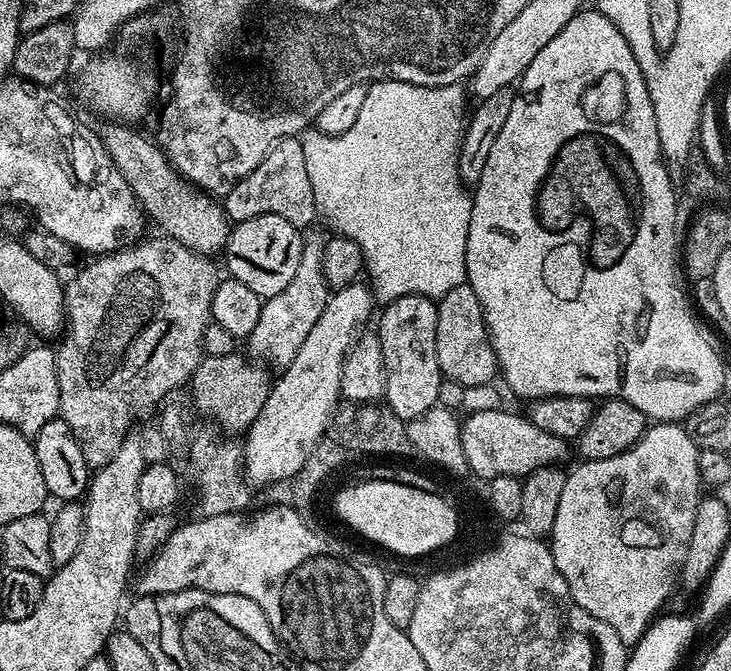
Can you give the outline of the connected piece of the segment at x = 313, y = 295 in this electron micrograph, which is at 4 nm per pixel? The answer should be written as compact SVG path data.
M309 235L302 246L302 258L298 258L298 270L294 270L294 278L290 278L290 286L286 286L286 290L264 300L262 314L258 314L258 326L254 326L254 330L246 338L246 344L249 344L256 352L264 352L265 358L263 357L263 359L269 365L277 364L277 369L283 370L288 367L290 362L294 362L294 354L298 354L302 342L306 342L306 334L310 334L314 322L318 322L318 318L322 318L322 310L326 310L330 289L322 268L323 257L324 240L321 237Z

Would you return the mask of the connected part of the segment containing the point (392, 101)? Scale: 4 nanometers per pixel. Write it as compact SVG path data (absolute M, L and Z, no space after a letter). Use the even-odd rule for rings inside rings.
M377 80L367 85L368 93L366 99L362 102L362 111L359 112L358 118L354 122L354 126L350 126L350 130L346 130L346 134L341 136L321 136L319 134L308 134L303 137L304 153L306 154L306 174L310 174L310 186L314 186L314 202L316 203L319 215L326 216L333 224L335 231L341 236L350 238L354 242L358 242L358 246L364 251L364 267L367 275L372 275L370 279L370 287L377 301L391 302L402 298L403 296L426 296L429 298L439 298L445 296L450 290L454 290L454 286L465 283L466 280L466 234L470 234L470 210L472 209L471 195L466 191L465 185L462 183L459 174L459 166L457 164L457 156L459 154L461 135L466 125L466 110L464 112L464 92L460 84L447 84L441 88L427 88L426 86L414 86L407 84L401 80Z

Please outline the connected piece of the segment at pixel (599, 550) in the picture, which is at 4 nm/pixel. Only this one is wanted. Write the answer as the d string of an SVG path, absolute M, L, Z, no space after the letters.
M676 422L653 423L634 447L628 448L614 458L584 460L573 472L569 471L566 475L566 486L562 486L562 498L558 501L558 518L554 518L554 526L550 533L552 557L562 578L566 578L566 586L570 586L570 594L574 598L574 602L578 602L578 606L582 606L582 610L594 614L594 618L602 618L602 622L606 622L606 626L614 626L614 634L618 634L618 638L622 638L625 646L633 646L639 642L649 624L656 620L661 611L659 608L667 602L672 587L681 579L690 538L694 534L696 508L702 499L700 491L702 491L702 485L698 474L697 446L689 438L688 431Z

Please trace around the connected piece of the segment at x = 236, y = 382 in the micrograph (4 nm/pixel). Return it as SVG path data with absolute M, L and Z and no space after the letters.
M237 350L221 356L204 356L190 381L190 388L196 391L197 404L210 415L216 416L224 427L240 434L247 433L254 418L258 418L274 383L273 377L268 377L269 369L263 363L260 365L247 360L242 352Z

